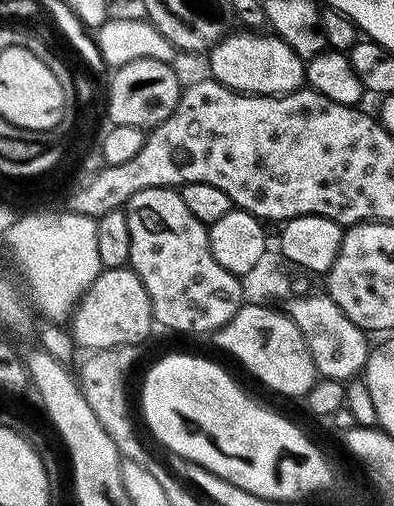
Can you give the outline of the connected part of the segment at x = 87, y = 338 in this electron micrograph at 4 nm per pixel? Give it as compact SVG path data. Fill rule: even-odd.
M129 266L103 269L89 289L83 291L72 312L73 319L72 336L75 344L90 351L129 343L142 345L149 337L150 330L156 327L148 289L144 289L144 281L140 281L140 277Z

